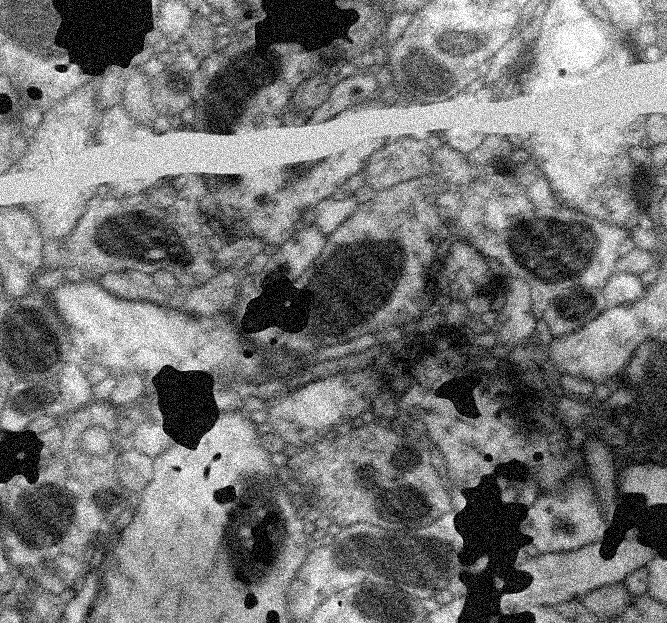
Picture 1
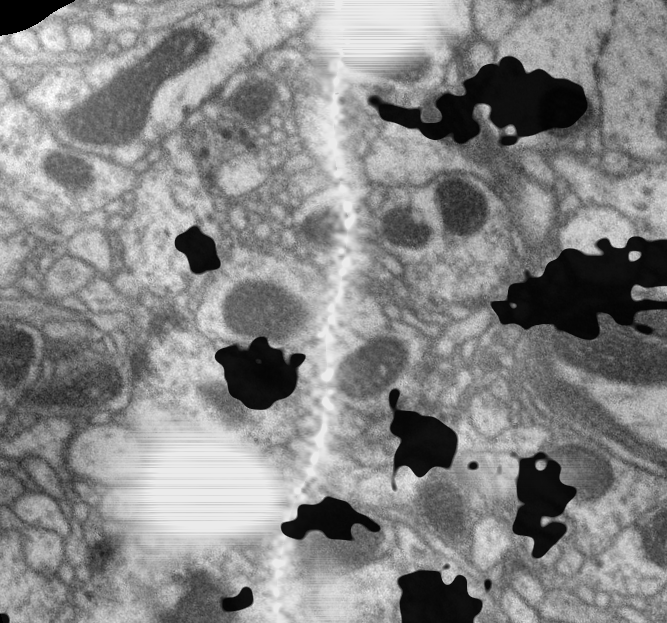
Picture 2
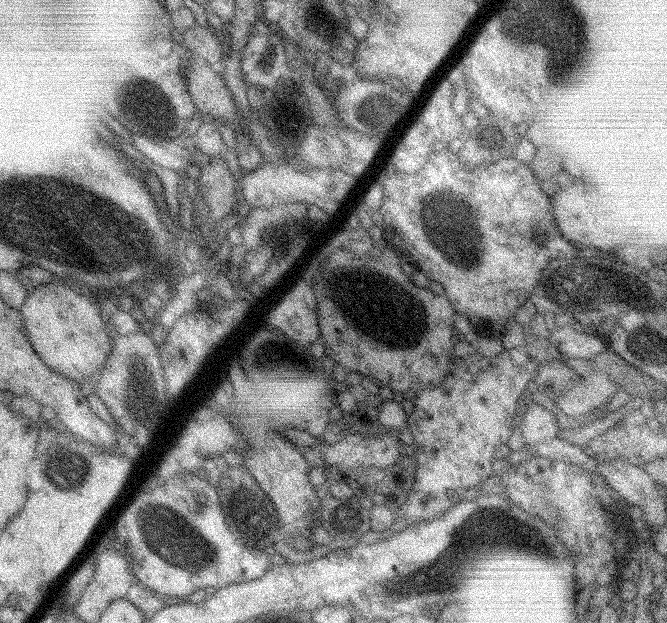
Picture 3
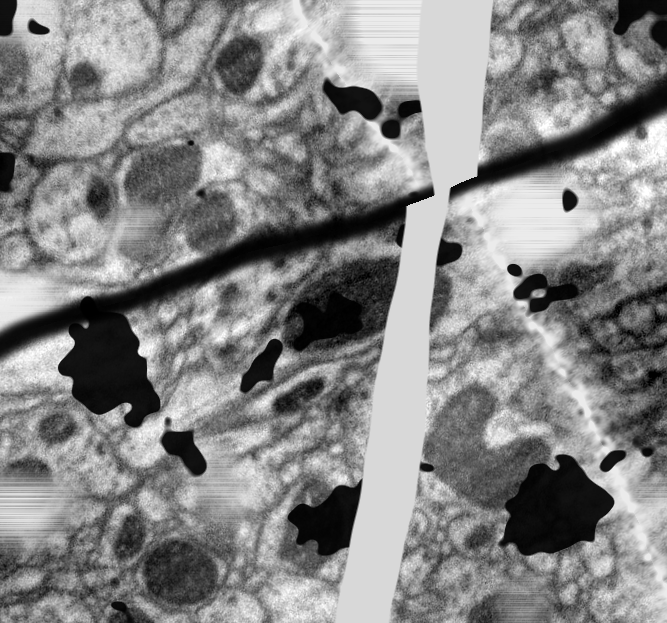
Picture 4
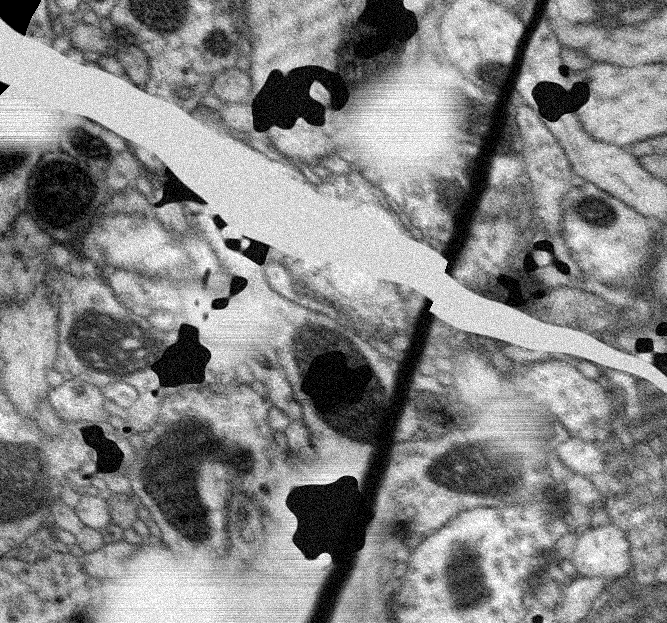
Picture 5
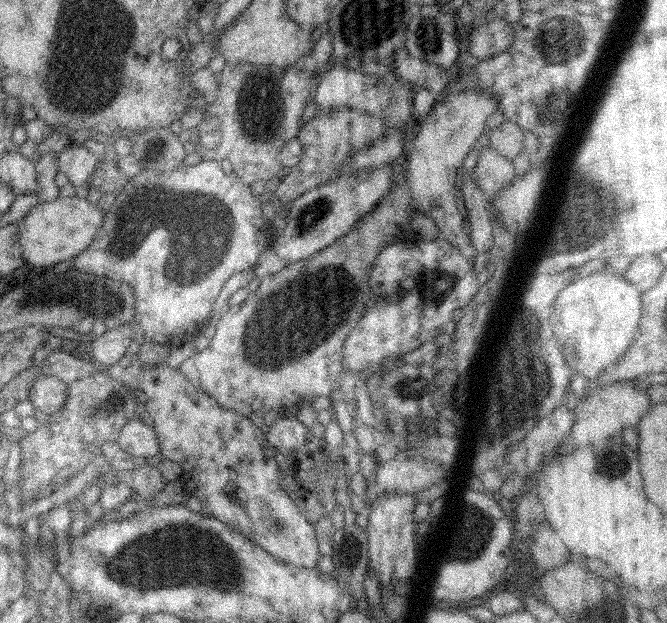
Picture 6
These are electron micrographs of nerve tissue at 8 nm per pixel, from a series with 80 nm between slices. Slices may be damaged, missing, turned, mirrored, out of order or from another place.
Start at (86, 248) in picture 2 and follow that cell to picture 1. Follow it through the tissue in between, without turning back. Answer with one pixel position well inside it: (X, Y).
(465, 135)

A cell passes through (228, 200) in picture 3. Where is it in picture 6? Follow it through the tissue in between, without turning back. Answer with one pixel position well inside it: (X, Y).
(494, 171)

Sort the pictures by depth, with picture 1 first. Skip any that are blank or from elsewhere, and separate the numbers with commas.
1, 5, 4, 6, 3, 2

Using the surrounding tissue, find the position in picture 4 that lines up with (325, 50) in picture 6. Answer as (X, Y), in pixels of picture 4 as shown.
(236, 560)

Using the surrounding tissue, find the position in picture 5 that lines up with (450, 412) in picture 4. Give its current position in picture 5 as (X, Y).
(236, 438)

